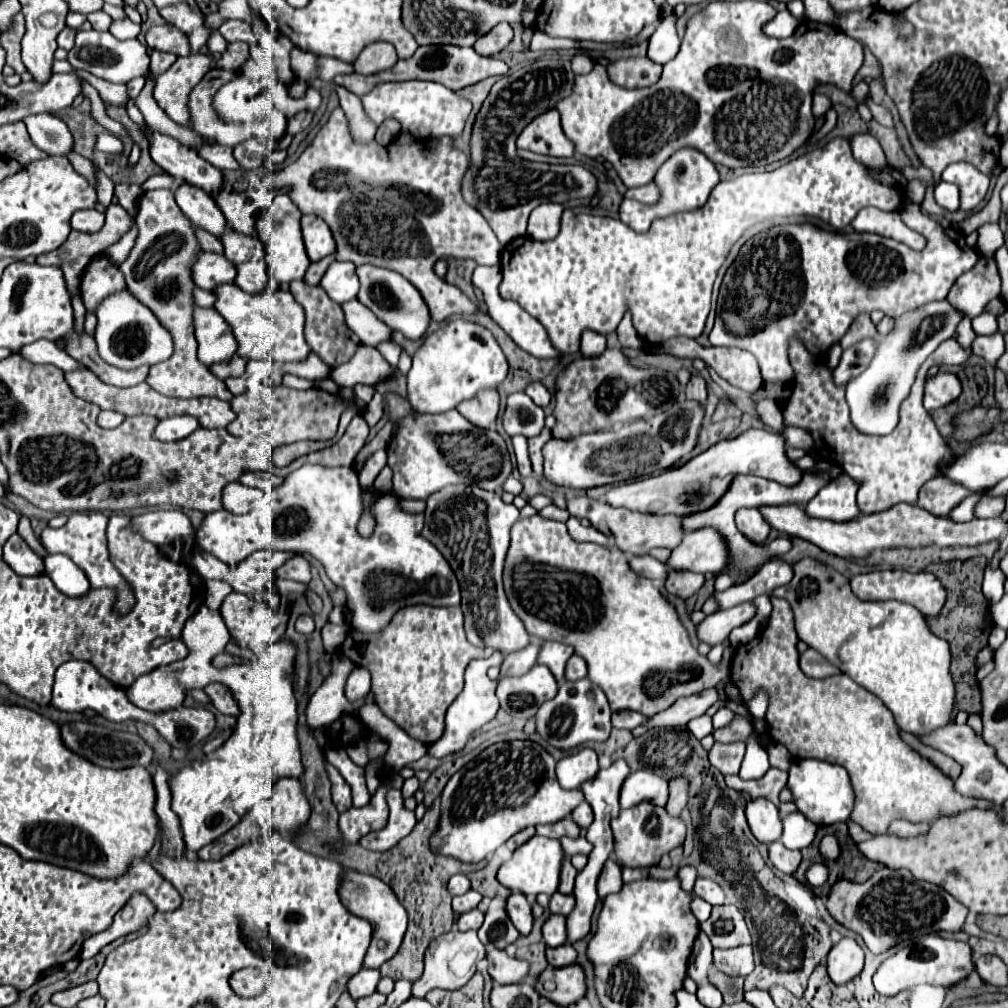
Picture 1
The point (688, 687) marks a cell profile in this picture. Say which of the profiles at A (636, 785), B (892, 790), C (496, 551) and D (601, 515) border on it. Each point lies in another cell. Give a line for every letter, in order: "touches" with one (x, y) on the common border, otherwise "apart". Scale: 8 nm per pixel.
A: apart
B: touches (730, 670)
C: touches (504, 587)
D: touches (621, 550)

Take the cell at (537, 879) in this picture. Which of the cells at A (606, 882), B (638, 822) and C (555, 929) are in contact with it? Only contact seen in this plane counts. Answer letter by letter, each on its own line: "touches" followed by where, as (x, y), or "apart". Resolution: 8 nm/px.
A: apart
B: apart
C: apart

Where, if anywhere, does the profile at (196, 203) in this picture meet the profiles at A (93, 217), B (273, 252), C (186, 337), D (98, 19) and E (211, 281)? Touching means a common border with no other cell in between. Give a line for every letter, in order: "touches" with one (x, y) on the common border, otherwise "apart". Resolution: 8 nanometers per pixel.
A: apart
B: apart
C: touches (182, 211)
D: apart
E: apart

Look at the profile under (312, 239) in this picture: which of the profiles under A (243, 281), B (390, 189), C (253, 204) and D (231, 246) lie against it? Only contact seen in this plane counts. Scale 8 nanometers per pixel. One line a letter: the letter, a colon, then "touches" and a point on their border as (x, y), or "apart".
A: apart
B: touches (327, 225)
C: apart
D: apart

